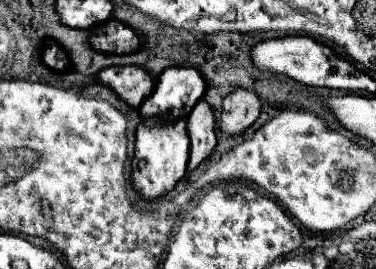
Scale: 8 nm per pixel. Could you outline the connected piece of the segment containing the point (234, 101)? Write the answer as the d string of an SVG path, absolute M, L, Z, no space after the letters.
M237 89L223 99L221 107L221 133L239 135L259 117L261 103L253 91Z

